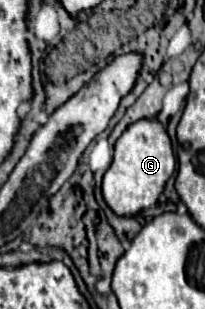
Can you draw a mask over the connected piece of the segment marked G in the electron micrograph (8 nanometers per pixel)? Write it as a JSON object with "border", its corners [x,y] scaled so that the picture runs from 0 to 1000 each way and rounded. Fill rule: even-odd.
{"border":[[[702,382],[693,395],[634,401],[576,460],[556,466],[556,524],[507,563],[498,628],[517,660],[585,699],[654,699],[683,680],[761,660],[800,615],[810,583],[859,550],[859,505],[839,485],[839,453],[800,408],[761,382]]]}

